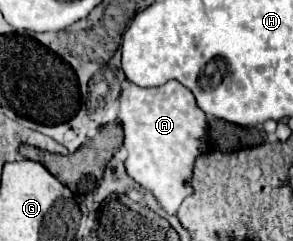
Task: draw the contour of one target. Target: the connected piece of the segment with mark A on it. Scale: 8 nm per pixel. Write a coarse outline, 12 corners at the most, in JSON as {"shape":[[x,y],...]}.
{"shape":[[178,81],[122,89],[128,175],[168,213],[208,149]]}

